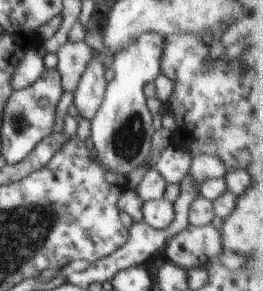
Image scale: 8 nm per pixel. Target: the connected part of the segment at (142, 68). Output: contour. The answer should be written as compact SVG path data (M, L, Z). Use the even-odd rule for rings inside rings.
M145 32L131 46L127 45L113 56L113 78L108 82L105 98L95 118L91 120L91 140L99 164L113 174L127 176L141 166L151 152L155 133L153 117L147 106L144 88L159 76L160 60L165 37L159 33Z

